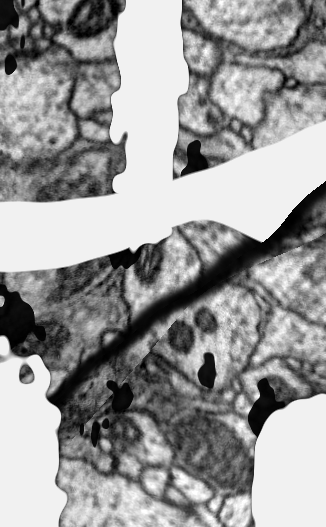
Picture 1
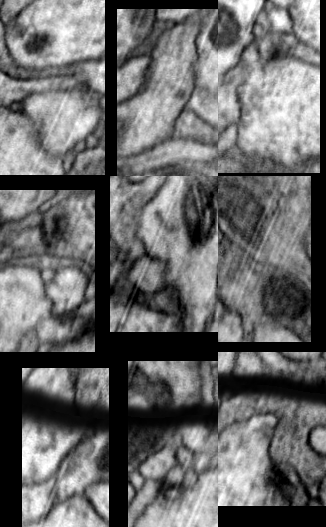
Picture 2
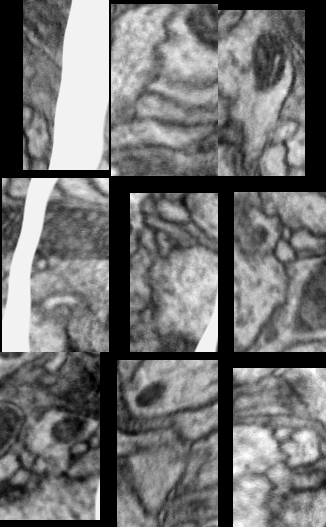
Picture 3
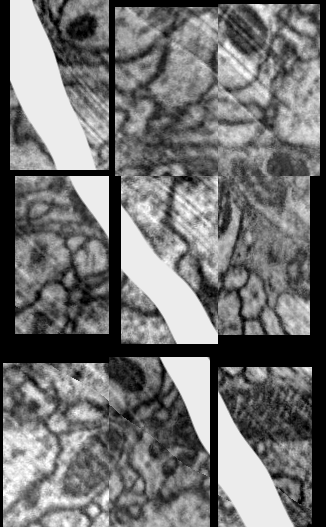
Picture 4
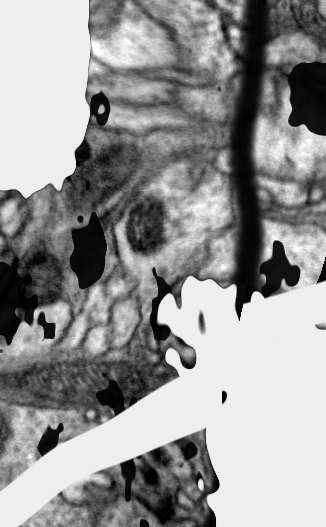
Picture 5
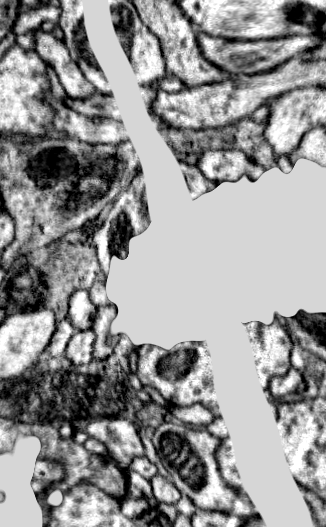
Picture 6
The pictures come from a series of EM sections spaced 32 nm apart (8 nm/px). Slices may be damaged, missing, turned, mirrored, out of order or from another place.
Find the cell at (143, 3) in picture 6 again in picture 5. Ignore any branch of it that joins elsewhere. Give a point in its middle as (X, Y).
(208, 55)

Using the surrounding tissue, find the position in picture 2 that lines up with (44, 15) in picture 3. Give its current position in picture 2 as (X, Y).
(237, 202)

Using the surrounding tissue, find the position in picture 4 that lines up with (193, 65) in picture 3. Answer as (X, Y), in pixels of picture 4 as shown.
(231, 66)

